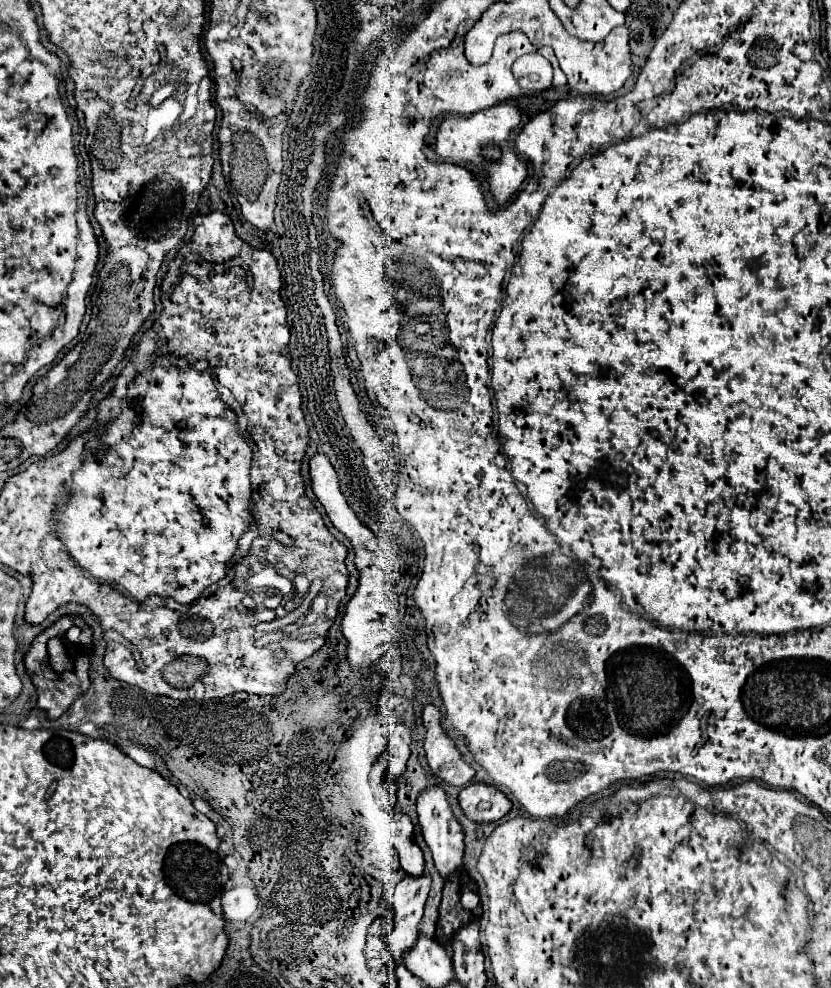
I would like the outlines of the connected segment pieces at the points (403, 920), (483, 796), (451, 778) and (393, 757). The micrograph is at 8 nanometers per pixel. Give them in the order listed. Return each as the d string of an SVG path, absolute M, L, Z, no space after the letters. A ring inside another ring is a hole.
M405 876L395 888L391 954L397 964L403 964L403 956L417 942L429 886L431 886L429 876L421 876L421 880L413 880L413 876Z
M475 782L459 792L459 806L471 822L497 822L511 810L509 798L495 786Z
M425 704L421 718L425 726L425 754L431 772L451 786L465 786L475 776L475 770L463 762L455 744L445 734L439 708Z
M395 726L389 738L389 748L385 752L385 768L393 780L399 780L405 774L407 760L411 756L411 732L407 726Z

